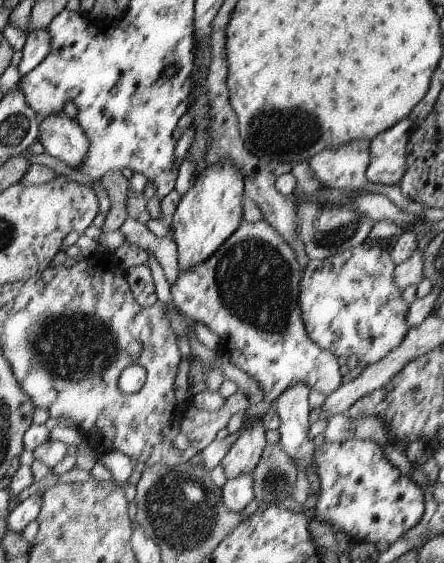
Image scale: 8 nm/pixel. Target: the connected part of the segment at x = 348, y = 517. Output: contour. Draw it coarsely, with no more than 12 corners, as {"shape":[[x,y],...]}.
{"shape":[[356,437],[316,447],[312,511],[352,542],[392,545],[422,488]]}

